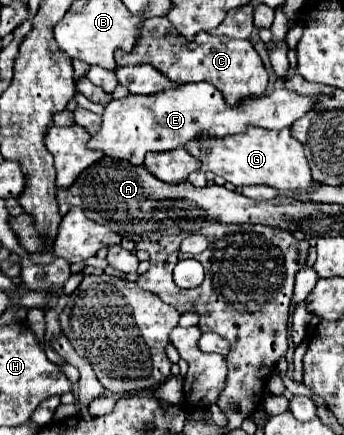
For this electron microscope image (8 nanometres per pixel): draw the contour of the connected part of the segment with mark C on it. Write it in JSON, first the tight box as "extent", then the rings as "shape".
{"extent":[115,17,269,105],"shape":[[[165,17],[147,19],[141,27],[141,35],[133,51],[127,53],[117,50],[115,62],[118,67],[149,63],[157,71],[173,79],[173,83],[177,85],[207,81],[225,95],[225,101],[229,105],[235,105],[245,97],[263,95],[269,81],[267,69],[263,67],[263,61],[253,49],[251,41],[233,41],[229,37],[213,37],[209,33],[199,33],[193,41],[187,41],[183,35],[177,35],[173,25]]]}

